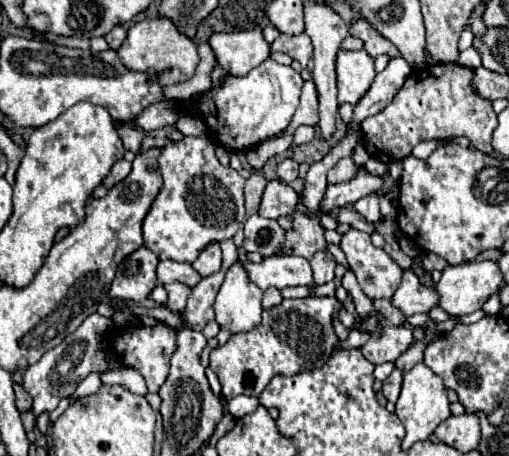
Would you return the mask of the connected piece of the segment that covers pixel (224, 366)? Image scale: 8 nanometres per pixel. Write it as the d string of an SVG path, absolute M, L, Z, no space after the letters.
M309 295L305 299L283 299L279 305L263 309L263 321L261 325L257 325L257 329L251 329L247 333L235 333L225 345L219 345L211 351L209 367L219 377L223 399L231 401L237 395L259 397L261 391L271 381L271 377L275 375L295 375L325 365L339 343L333 331L333 319L337 319L339 309L343 309L343 303L337 297L315 297L315 295Z

